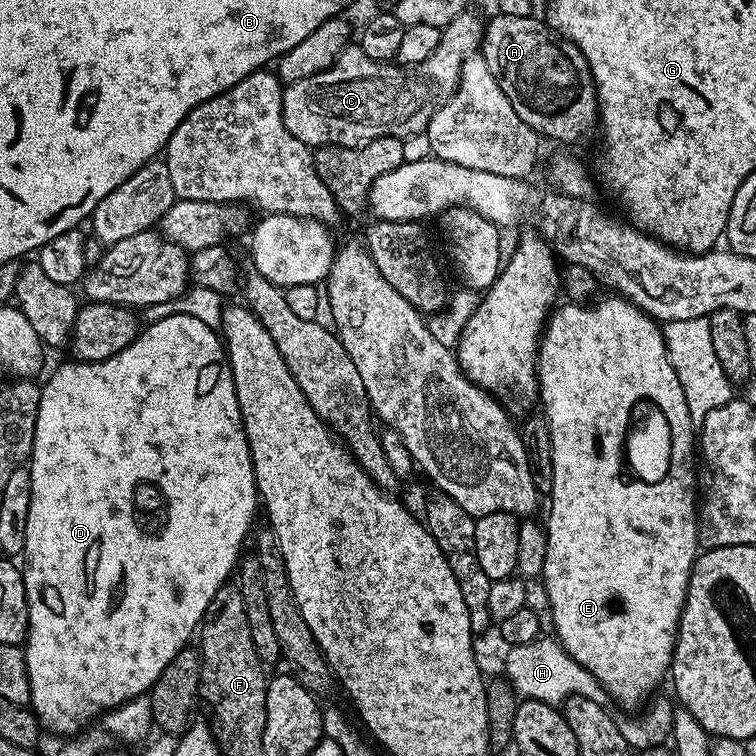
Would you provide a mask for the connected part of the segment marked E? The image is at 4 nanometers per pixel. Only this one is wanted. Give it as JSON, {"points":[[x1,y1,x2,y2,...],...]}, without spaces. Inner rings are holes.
{"points":[[612,294,608,304,596,304,593,308,588,306,584,302,561,303,544,326,540,353,536,355,538,400,550,426,554,458,554,482,550,493,552,509,548,512,548,522,546,520,548,545,542,582,548,595,548,608,552,611,552,624,556,627,555,639,568,651,570,658,574,658,574,662,591,672,611,699,613,696,624,707,639,709,657,691,655,688,659,686,660,679,669,675,672,652,676,649,676,631,688,593,688,573,698,555,698,492,688,488,690,425,686,397,680,392,679,380,673,375,671,362,666,358,664,334,657,321,616,294]]}

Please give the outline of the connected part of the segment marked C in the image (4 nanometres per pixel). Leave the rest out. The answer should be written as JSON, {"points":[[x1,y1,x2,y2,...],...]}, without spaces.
{"points":[[466,10,458,14,458,18,454,18,454,22,447,24,441,31,434,54,430,54,426,62,407,66,366,58,358,46,344,48,330,68,310,74,310,78,302,78,284,88,282,118,286,122,286,130,290,130,290,134,294,134,294,138,303,144,337,148,356,148,383,136,405,138,423,133,430,118,434,118,434,114,456,93,462,62,477,55,480,41,484,39,484,25,485,21,475,11]]}

